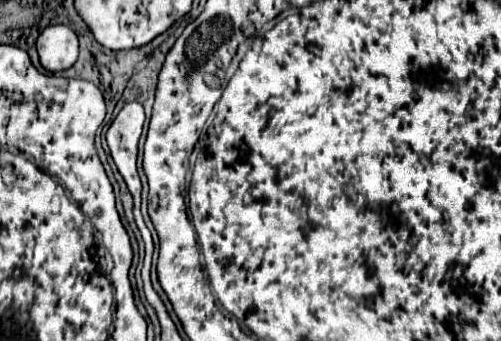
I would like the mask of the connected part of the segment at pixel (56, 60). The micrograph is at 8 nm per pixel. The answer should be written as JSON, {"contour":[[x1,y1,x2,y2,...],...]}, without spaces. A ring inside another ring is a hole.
{"contour":[[63,24,45,28,39,34,35,46,37,46,41,66,49,72,71,68,79,54,79,42,75,32]]}

